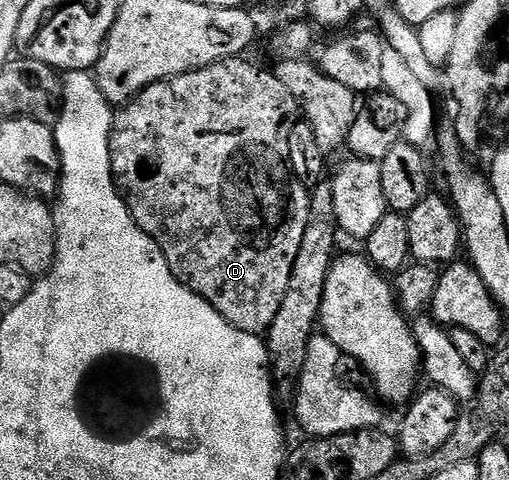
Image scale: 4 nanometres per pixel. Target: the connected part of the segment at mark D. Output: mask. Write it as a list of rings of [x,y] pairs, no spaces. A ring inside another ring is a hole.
[[[235,57],[148,85],[117,112],[112,128],[114,178],[136,225],[144,229],[152,241],[156,241],[160,253],[164,253],[164,261],[168,261],[168,269],[172,269],[178,283],[204,297],[204,301],[208,301],[208,305],[212,305],[212,309],[216,309],[224,321],[236,325],[236,329],[244,333],[259,337],[265,336],[272,321],[276,321],[276,313],[280,313],[280,305],[284,305],[284,293],[288,293],[288,277],[292,277],[292,265],[296,265],[296,253],[300,253],[300,241],[304,241],[304,225],[308,225],[310,191],[299,179],[295,179],[290,170],[290,135],[299,119],[298,103],[292,93],[284,89],[273,70],[265,71],[249,63],[246,57]]]

